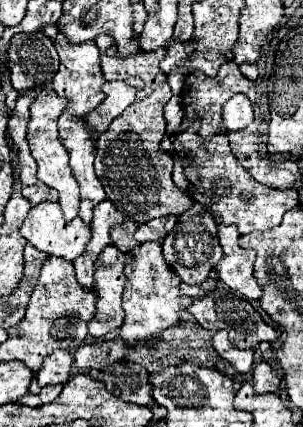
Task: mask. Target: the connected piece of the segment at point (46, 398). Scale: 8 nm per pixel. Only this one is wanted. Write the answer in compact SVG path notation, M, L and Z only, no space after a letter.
M58 385L58 387L44 387L36 397L40 399L40 401L36 401L38 405L42 405L42 403L50 403L52 399L56 399L56 395L62 391L62 387L64 385Z

